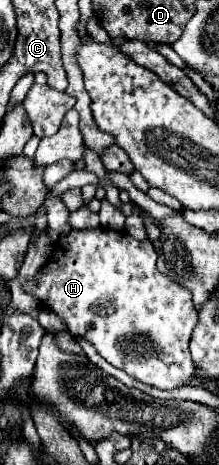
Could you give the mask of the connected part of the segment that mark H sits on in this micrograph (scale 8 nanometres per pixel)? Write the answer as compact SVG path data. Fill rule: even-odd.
M105 227L95 229L71 229L57 241L47 265L23 283L23 291L35 296L47 309L57 313L71 337L89 341L95 351L113 367L125 371L145 385L159 389L175 389L185 385L195 371L195 363L189 355L191 329L197 323L197 311L191 301L191 293L181 285L175 285L167 275L161 275L157 265L157 253L151 241L137 241L127 231L115 231Z

